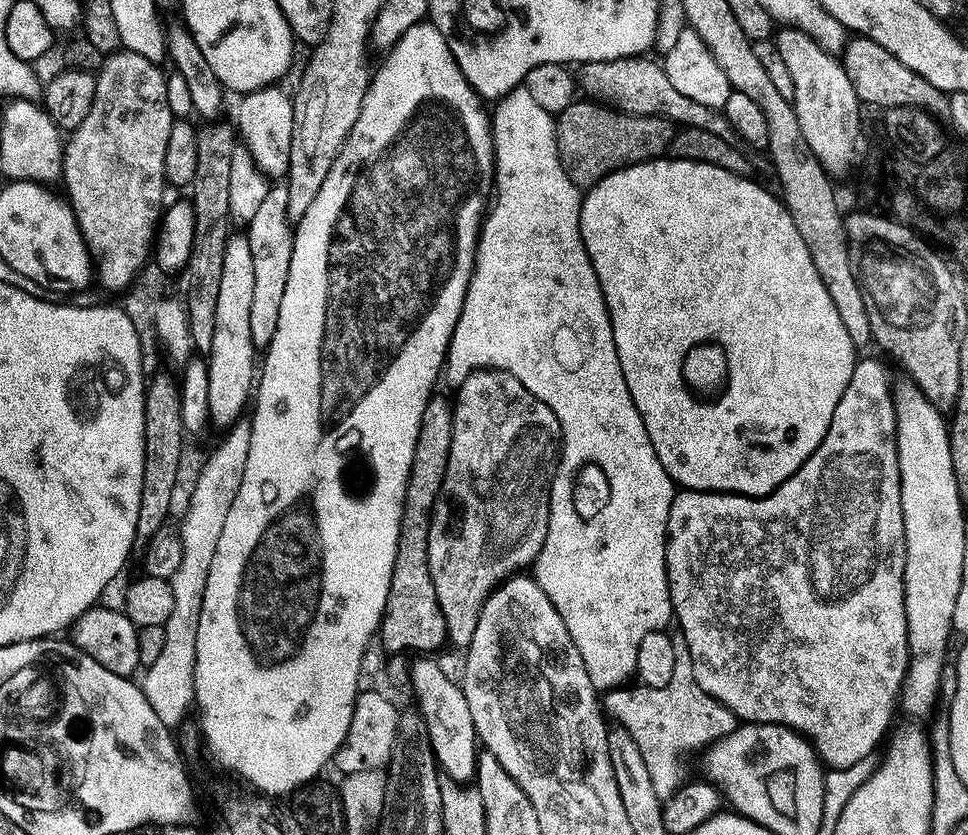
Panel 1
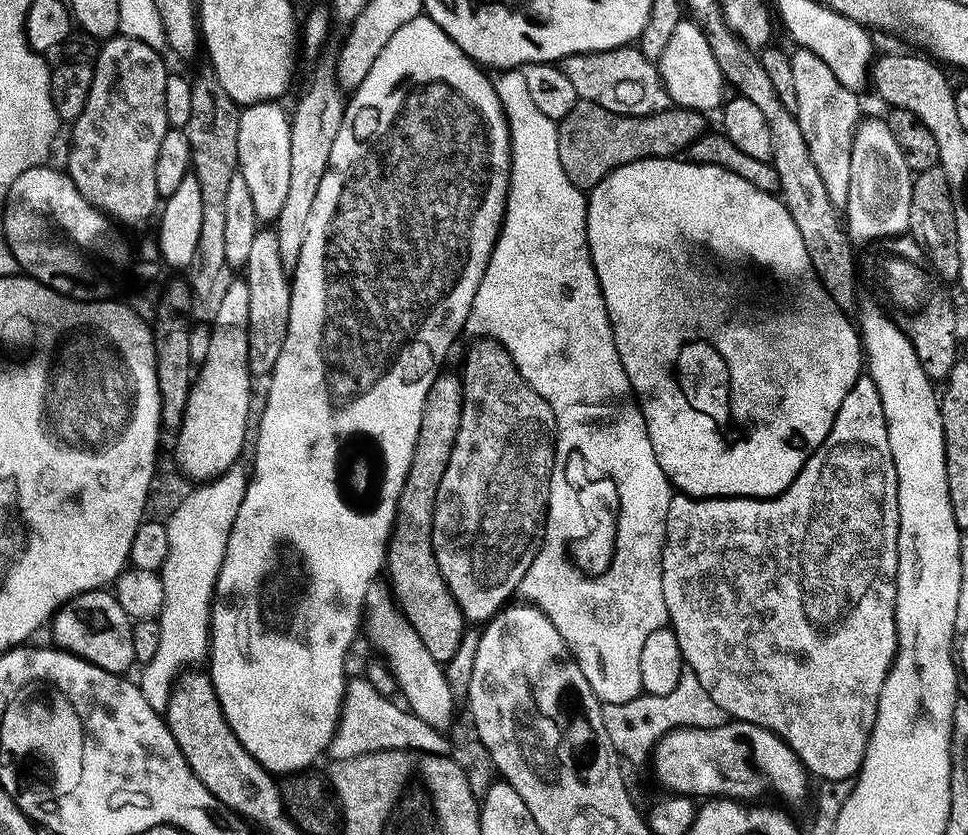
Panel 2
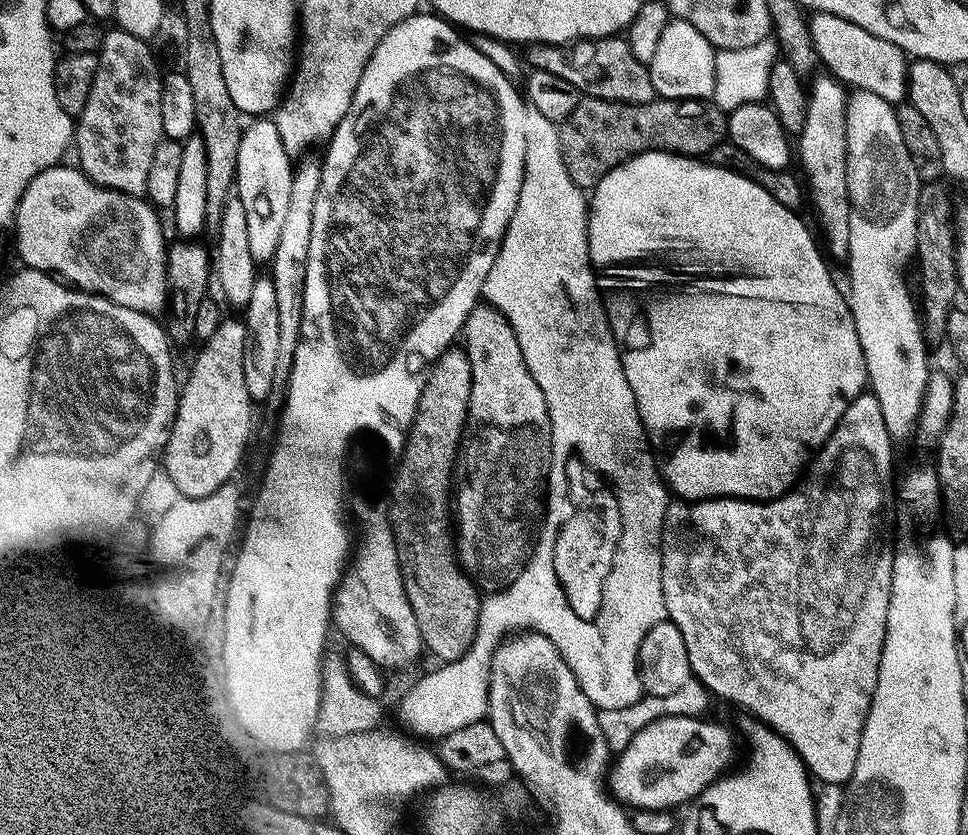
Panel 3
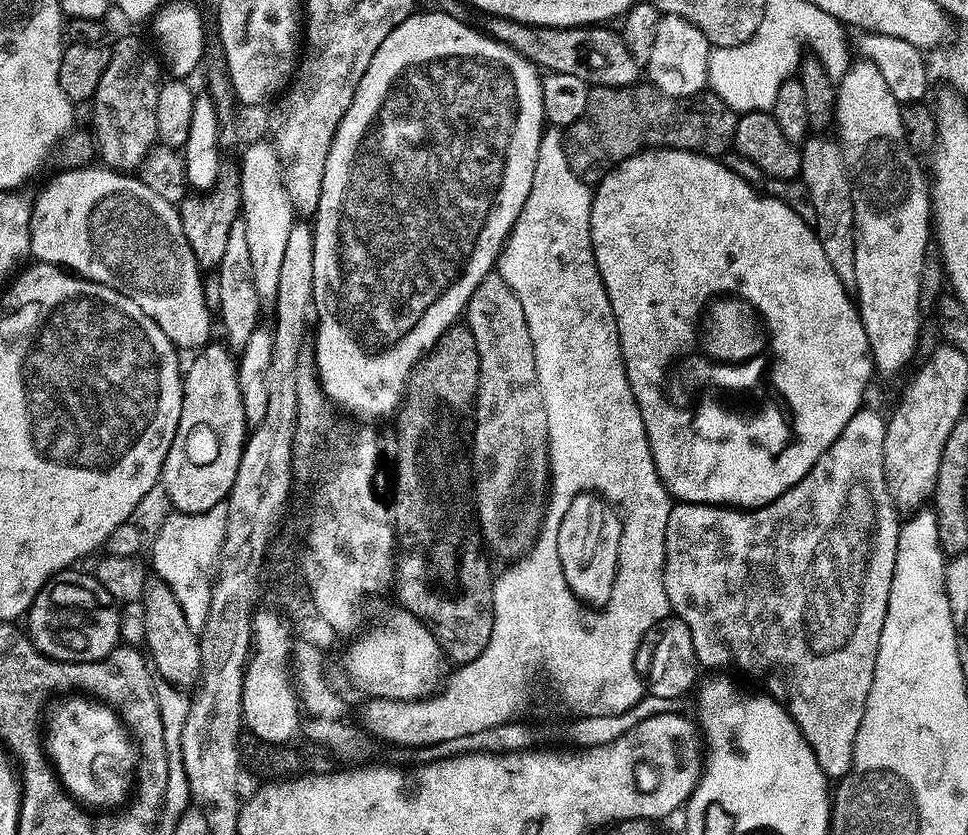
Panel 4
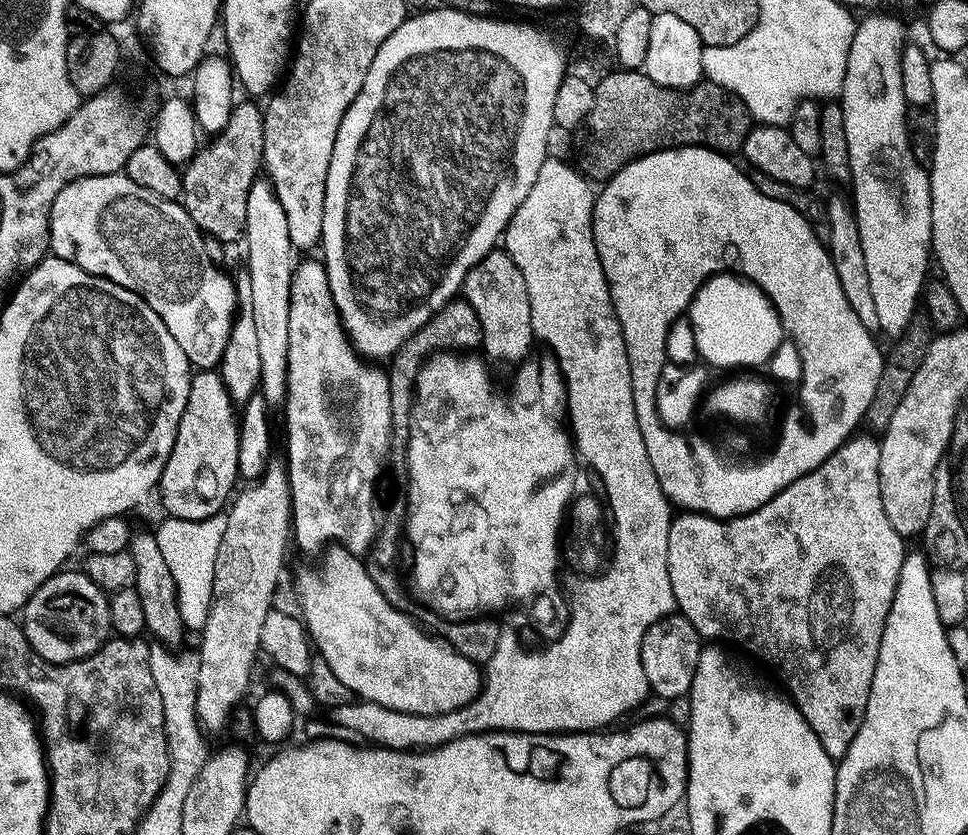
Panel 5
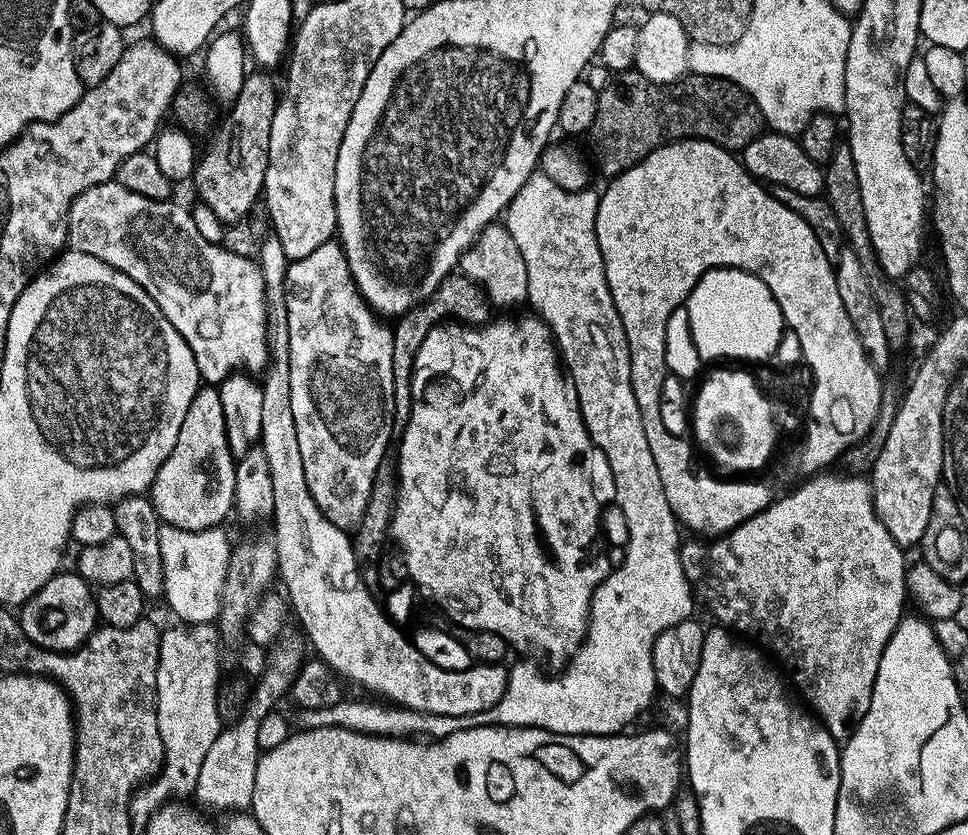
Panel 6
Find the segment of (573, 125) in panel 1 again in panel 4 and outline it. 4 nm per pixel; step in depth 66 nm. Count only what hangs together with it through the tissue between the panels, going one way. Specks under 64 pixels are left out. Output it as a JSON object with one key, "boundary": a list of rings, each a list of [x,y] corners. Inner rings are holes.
{"boundary":[[[641,82],[634,88],[598,88],[593,87],[590,94],[590,106],[586,106],[586,114],[582,114],[582,118],[578,118],[578,122],[574,122],[572,128],[567,129],[564,136],[564,153],[566,154],[566,162],[570,162],[570,170],[574,170],[574,174],[582,183],[589,186],[598,186],[604,180],[605,176],[612,171],[613,168],[619,168],[628,160],[633,160],[635,156],[641,156],[649,150],[671,150],[673,152],[697,152],[699,156],[711,156],[713,158],[723,158],[733,151],[736,143],[736,131],[738,130],[738,122],[740,116],[730,106],[726,106],[726,102],[722,102],[722,98],[715,94],[701,94],[699,96],[691,96],[685,100],[679,100],[673,96],[662,94],[651,83]]]}

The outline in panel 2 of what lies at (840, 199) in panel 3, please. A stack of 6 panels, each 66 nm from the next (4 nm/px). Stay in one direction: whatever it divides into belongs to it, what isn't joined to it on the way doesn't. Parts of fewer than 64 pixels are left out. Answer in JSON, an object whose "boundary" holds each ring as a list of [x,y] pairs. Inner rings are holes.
{"boundary":[[[797,47],[791,53],[791,59],[798,94],[796,120],[801,124],[815,169],[822,174],[822,183],[826,186],[830,202],[834,202],[838,209],[847,209],[850,202],[850,177],[854,166],[854,138],[856,129],[862,123],[861,97],[842,86],[842,82],[834,78],[830,66],[826,66],[825,62],[810,50]]]}

